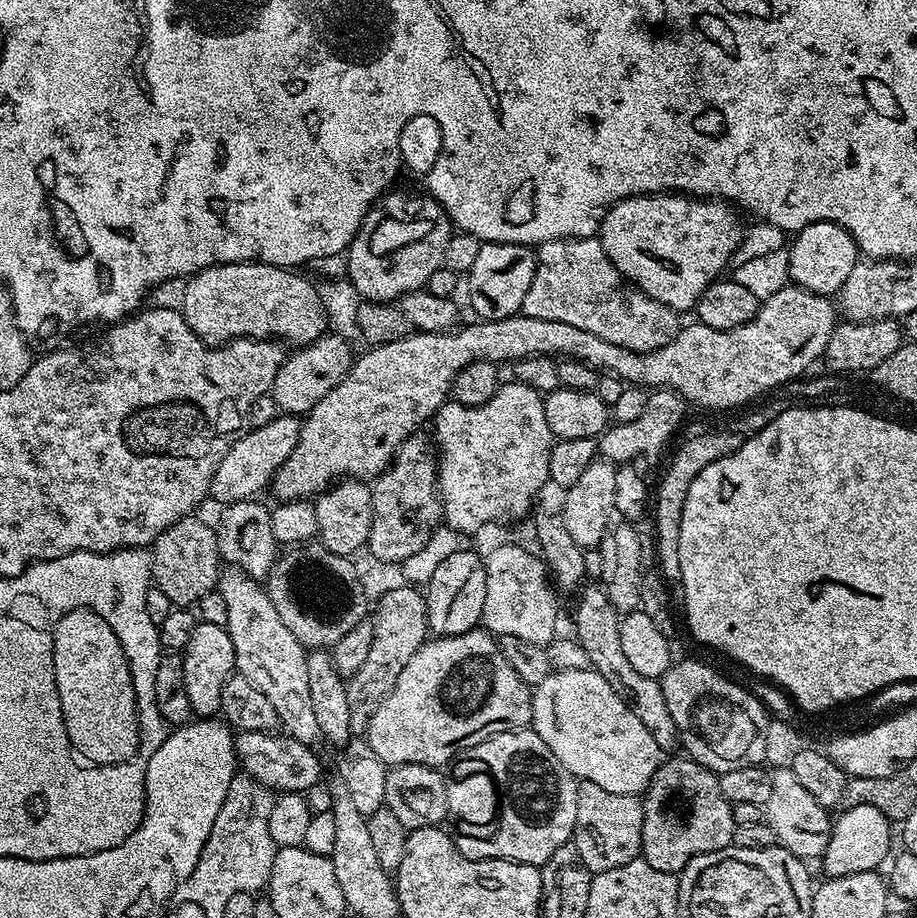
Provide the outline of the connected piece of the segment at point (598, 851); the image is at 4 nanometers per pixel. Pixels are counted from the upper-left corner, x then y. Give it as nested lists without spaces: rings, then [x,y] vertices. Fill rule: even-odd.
[[[581,783],[578,787],[578,818],[576,829],[572,832],[572,840],[578,846],[578,854],[582,854],[582,862],[586,867],[595,874],[614,870],[614,866],[622,866],[637,859],[641,855],[643,817],[644,806],[639,795],[610,794],[610,790],[602,790],[602,786]]]

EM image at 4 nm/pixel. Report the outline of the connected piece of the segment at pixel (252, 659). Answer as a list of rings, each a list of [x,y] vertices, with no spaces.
[[[228,570],[220,577],[218,590],[226,598],[226,625],[230,642],[234,642],[236,672],[245,676],[266,698],[270,698],[274,710],[278,710],[279,727],[298,742],[312,746],[321,739],[318,722],[310,703],[310,685],[306,675],[308,652],[290,634],[274,610],[274,602],[268,597],[265,585],[252,580],[245,572]]]

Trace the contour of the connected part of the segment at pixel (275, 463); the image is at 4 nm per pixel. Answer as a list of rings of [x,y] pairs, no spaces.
[[[281,414],[274,418],[274,422],[270,422],[270,426],[249,427],[238,438],[238,442],[234,442],[230,450],[226,450],[226,458],[222,458],[210,482],[209,497],[213,501],[216,499],[220,506],[259,497],[259,492],[271,485],[277,470],[298,446],[301,425],[301,417]]]

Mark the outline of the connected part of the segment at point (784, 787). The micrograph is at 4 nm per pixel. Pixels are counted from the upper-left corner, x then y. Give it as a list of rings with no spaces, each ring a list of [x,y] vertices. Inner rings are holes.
[[[788,766],[773,767],[770,775],[770,796],[762,807],[764,819],[775,836],[775,843],[805,862],[812,862],[815,856],[816,859],[823,857],[832,833],[833,821],[830,819],[829,809],[818,804],[817,799],[798,782]]]

